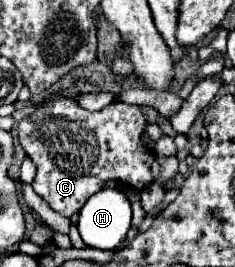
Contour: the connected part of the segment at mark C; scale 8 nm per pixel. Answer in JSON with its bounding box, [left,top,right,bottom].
[17,98,155,218]

